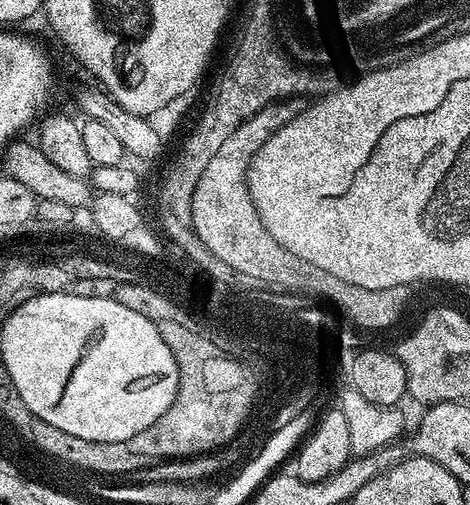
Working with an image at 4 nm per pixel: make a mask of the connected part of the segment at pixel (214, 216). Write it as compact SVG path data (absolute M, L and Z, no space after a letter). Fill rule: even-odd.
M288 102L269 104L258 110L246 122L222 142L222 146L215 152L214 158L206 162L206 170L198 178L192 191L192 225L197 238L210 250L214 258L222 258L226 266L230 266L238 274L246 274L256 284L268 282L273 286L297 285L306 290L322 290L325 295L332 296L341 307L352 316L354 326L372 332L391 331L398 324L395 320L388 320L388 292L370 290L364 292L366 286L350 286L350 282L342 282L338 277L333 280L322 272L316 272L309 265L304 265L295 257L277 248L272 240L265 235L260 221L256 219L258 210L252 201L252 194L246 183L246 169L252 156L264 145L274 132L292 119L293 105Z

